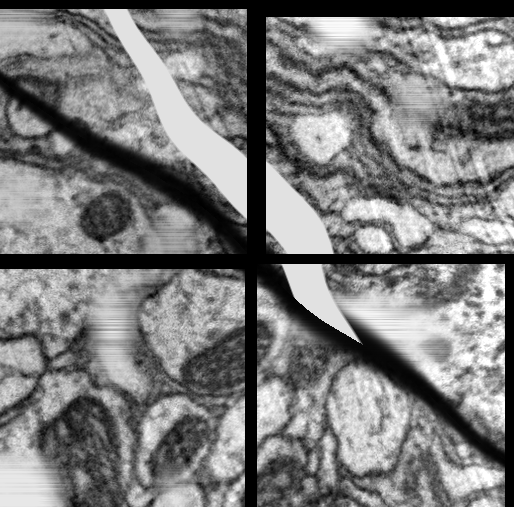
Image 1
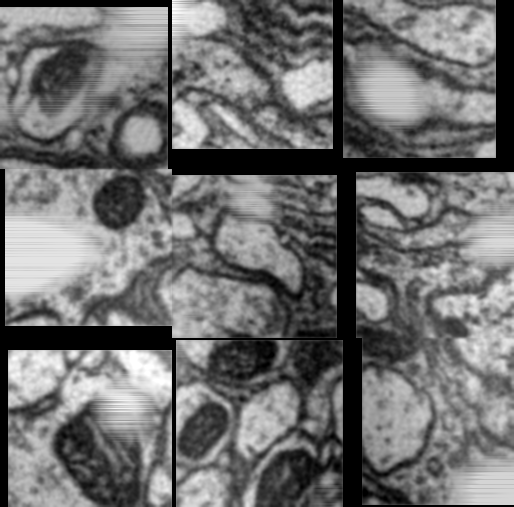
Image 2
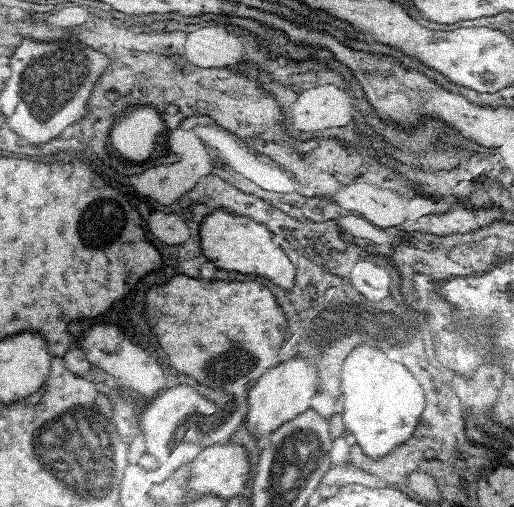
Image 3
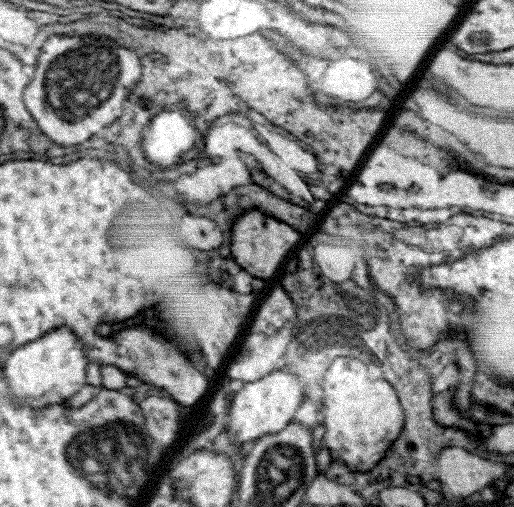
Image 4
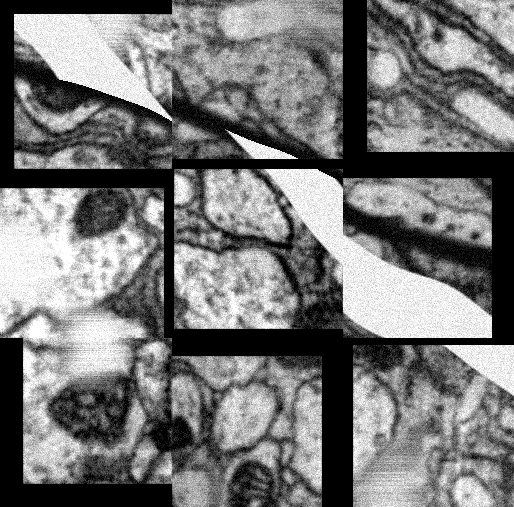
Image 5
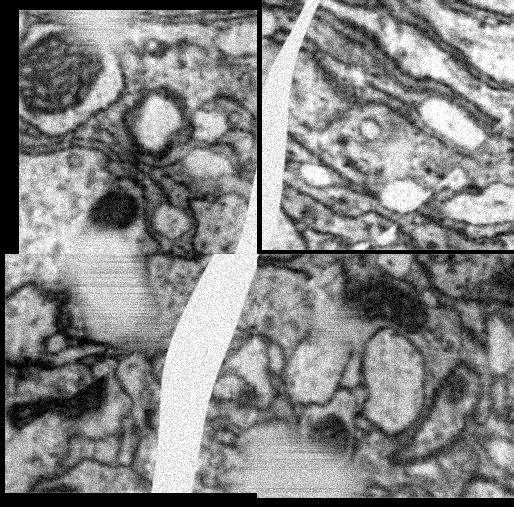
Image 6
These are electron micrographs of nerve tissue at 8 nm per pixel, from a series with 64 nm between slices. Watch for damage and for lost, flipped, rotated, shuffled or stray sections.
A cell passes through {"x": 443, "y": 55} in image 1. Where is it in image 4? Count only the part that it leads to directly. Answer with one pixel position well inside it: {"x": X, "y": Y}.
{"x": 476, "y": 19}

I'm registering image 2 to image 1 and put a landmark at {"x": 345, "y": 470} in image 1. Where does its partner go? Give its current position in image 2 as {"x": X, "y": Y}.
{"x": 368, "y": 470}

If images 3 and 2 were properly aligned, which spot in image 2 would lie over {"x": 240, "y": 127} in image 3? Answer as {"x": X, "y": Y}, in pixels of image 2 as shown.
{"x": 243, "y": 94}

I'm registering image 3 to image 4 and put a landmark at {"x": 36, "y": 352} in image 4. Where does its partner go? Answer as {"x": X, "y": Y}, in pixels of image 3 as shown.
{"x": 9, "y": 347}

